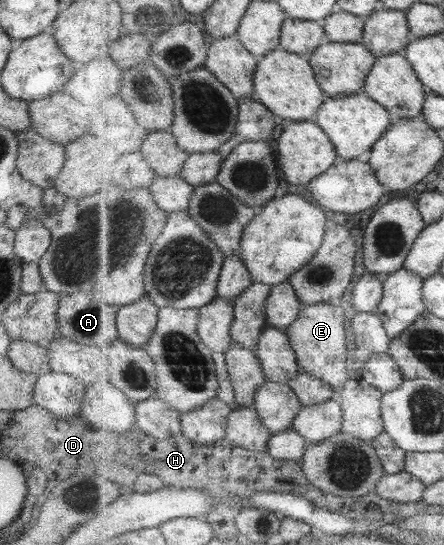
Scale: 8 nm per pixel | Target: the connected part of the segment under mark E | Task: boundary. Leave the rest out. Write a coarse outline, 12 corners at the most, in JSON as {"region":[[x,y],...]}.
{"region":[[306,304],[285,329],[301,370],[332,384],[347,369],[345,314]]}

